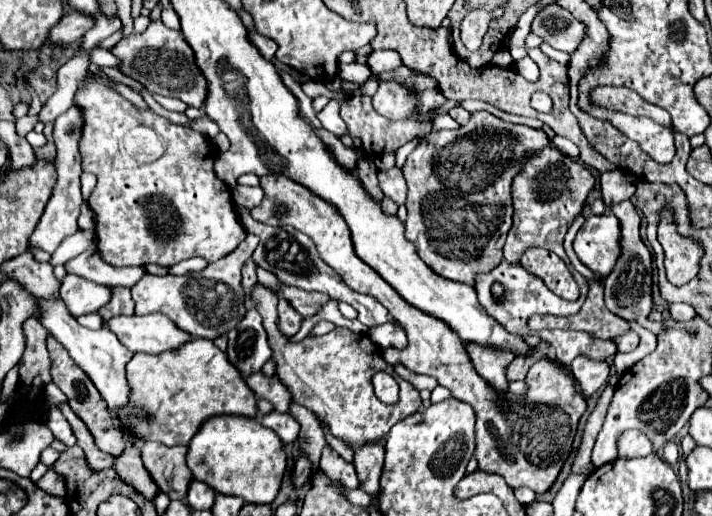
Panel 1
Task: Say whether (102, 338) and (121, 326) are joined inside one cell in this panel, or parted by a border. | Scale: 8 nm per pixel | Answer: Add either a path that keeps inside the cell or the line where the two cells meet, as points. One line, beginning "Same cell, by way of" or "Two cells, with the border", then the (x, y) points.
Two cells, with the border (102, 326), (115, 333), (121, 345), (124, 345), (134, 354)

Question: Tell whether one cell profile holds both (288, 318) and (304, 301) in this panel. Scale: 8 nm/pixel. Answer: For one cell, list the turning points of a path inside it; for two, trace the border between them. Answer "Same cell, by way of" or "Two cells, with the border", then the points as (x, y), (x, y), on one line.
Two cells, with the border (279, 299), (289, 301), (289, 303), (293, 305), (293, 307), (296, 309), (296, 312), (298, 314), (301, 314), (304, 318)

